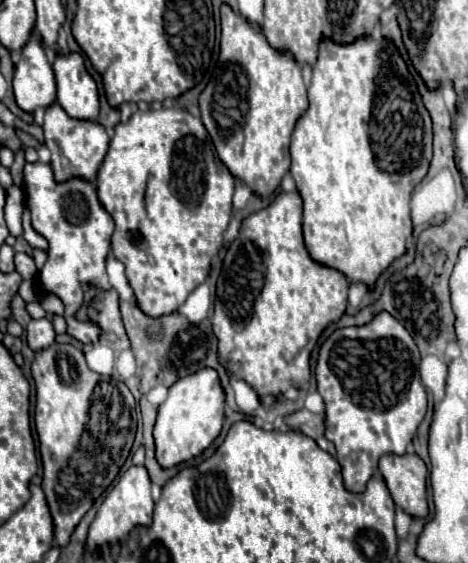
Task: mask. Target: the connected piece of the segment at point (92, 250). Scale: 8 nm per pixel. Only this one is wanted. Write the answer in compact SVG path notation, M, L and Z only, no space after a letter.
M41 162L25 164L23 174L27 188L27 204L31 210L31 226L39 236L49 242L47 262L35 276L37 292L61 298L61 302L65 304L67 334L71 338L83 344L97 342L101 336L101 326L95 322L79 322L75 314L83 304L83 286L95 284L105 292L111 290L105 272L105 258L109 254L111 234L115 230L113 218L101 208L95 188L85 180L69 180L65 184L57 184L51 166Z

